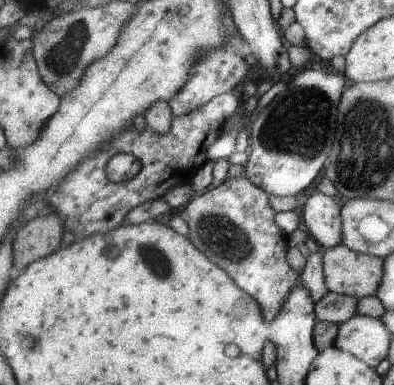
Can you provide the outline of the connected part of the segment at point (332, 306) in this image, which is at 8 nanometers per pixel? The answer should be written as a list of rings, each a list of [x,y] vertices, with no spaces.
[[[330,291],[322,300],[315,302],[318,321],[328,321],[341,325],[357,315],[360,298]]]

